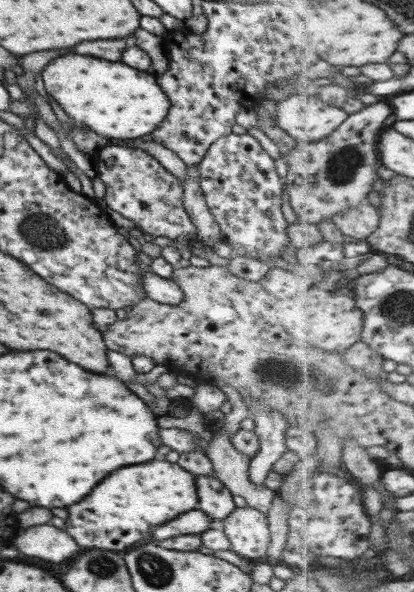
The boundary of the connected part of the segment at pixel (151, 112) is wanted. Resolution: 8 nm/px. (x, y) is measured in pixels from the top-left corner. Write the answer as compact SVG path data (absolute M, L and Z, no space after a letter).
M65 55L47 63L41 71L44 89L55 103L93 133L111 139L137 139L149 134L167 115L170 103L155 83L143 71L123 63L93 59L87 55Z

